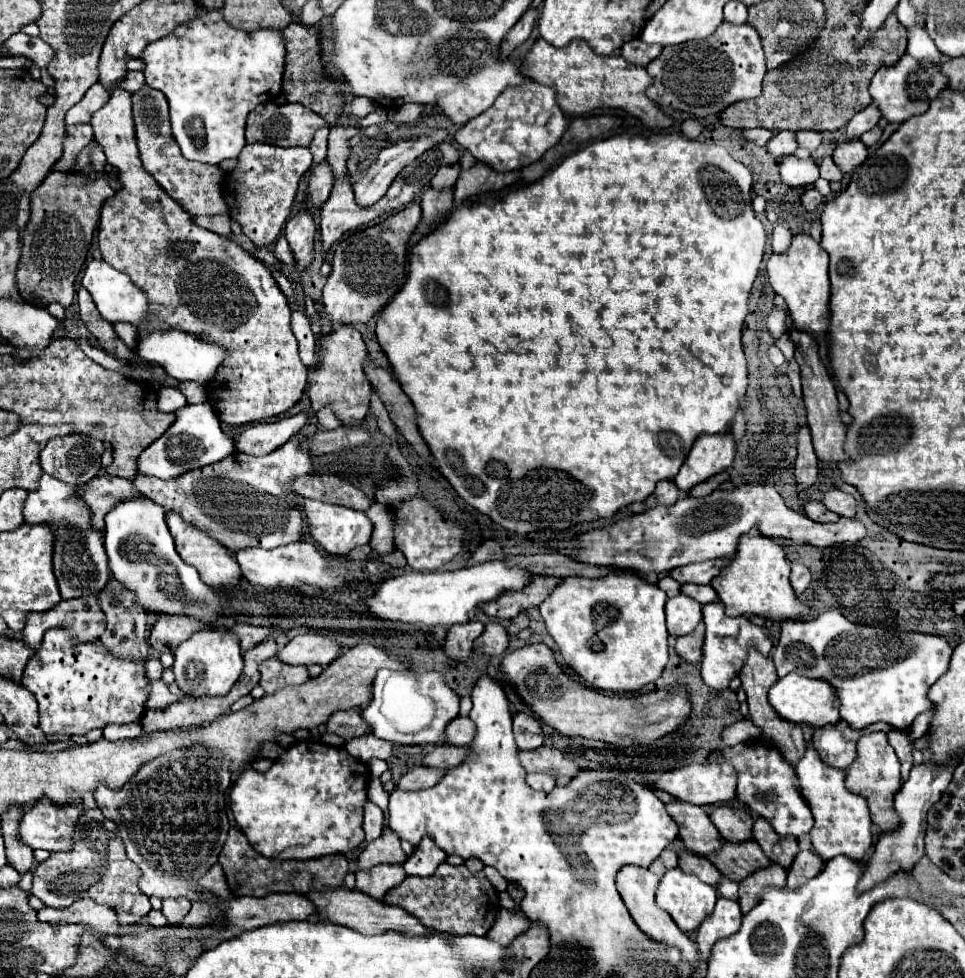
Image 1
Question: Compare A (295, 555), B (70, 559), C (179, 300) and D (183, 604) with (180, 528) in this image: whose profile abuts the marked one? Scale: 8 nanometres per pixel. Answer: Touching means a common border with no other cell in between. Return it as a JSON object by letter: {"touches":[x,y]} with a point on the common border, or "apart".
{"A":{"touches":[238,564]},"B":"apart","C":"apart","D":{"touches":[181,557]}}

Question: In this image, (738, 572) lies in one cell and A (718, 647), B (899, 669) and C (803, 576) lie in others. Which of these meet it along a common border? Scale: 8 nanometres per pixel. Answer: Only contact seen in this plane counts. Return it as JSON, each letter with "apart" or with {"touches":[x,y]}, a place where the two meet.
{"A":{"touches":[730,615]},"B":{"touches":[794,619]},"C":{"touches":[790,583]}}

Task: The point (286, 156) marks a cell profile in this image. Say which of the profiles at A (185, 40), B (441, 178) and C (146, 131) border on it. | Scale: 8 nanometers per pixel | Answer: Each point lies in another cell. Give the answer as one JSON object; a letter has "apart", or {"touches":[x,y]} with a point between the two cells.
{"A":{"touches":[241,150]},"B":"apart","C":{"touches":[222,194]}}

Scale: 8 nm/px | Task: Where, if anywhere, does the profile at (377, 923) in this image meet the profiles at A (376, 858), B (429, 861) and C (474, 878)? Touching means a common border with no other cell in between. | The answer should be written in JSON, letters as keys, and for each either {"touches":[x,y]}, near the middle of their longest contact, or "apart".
{"A":"apart","B":"apart","C":{"touches":[413,915]}}

